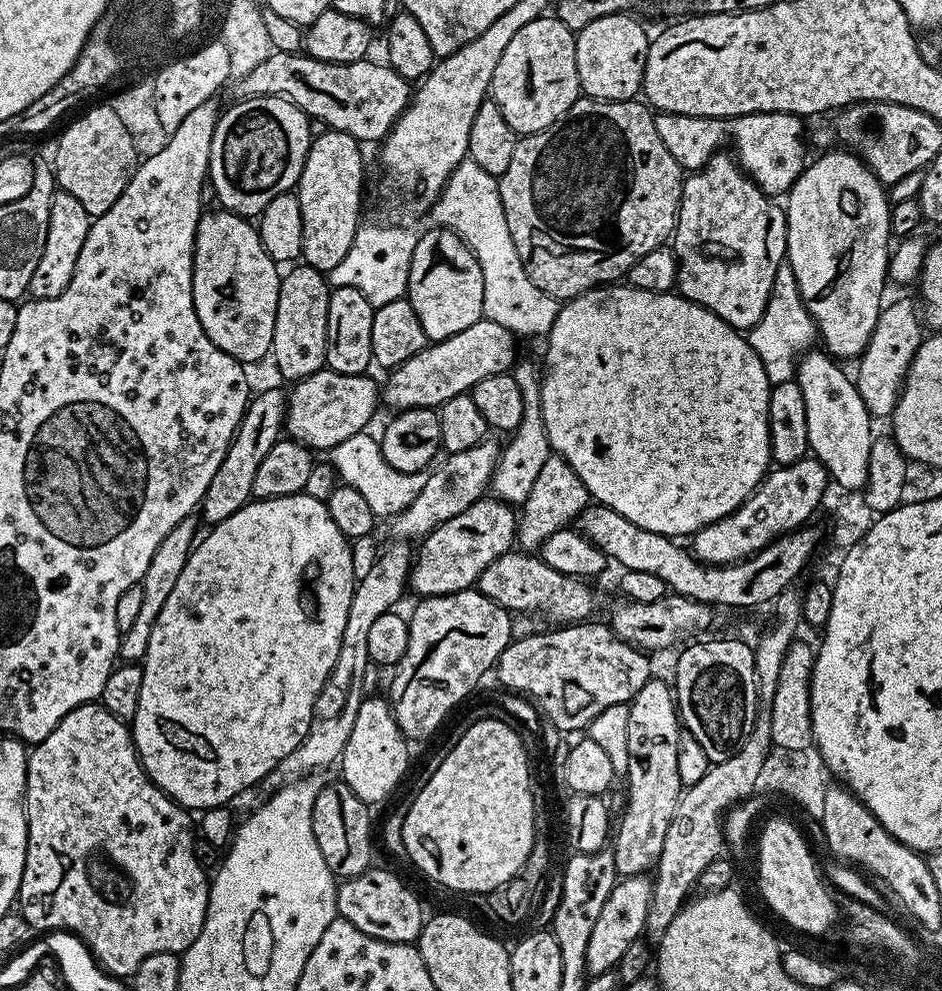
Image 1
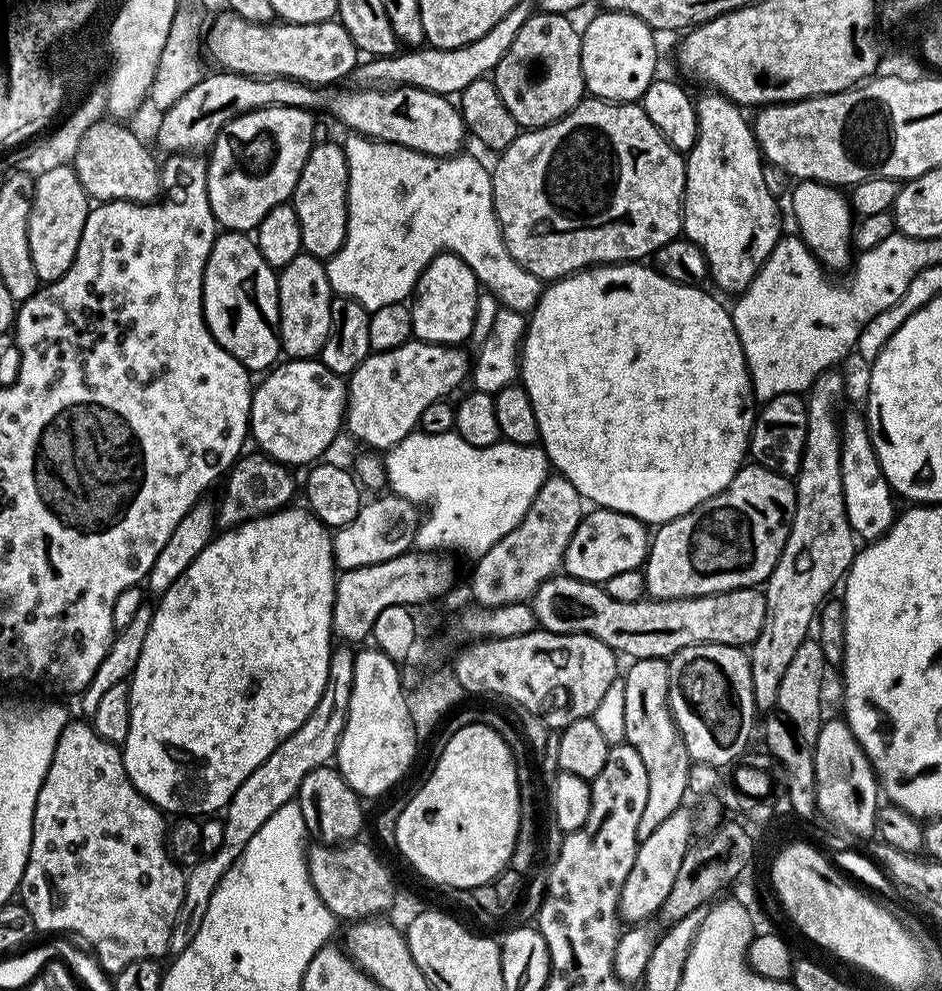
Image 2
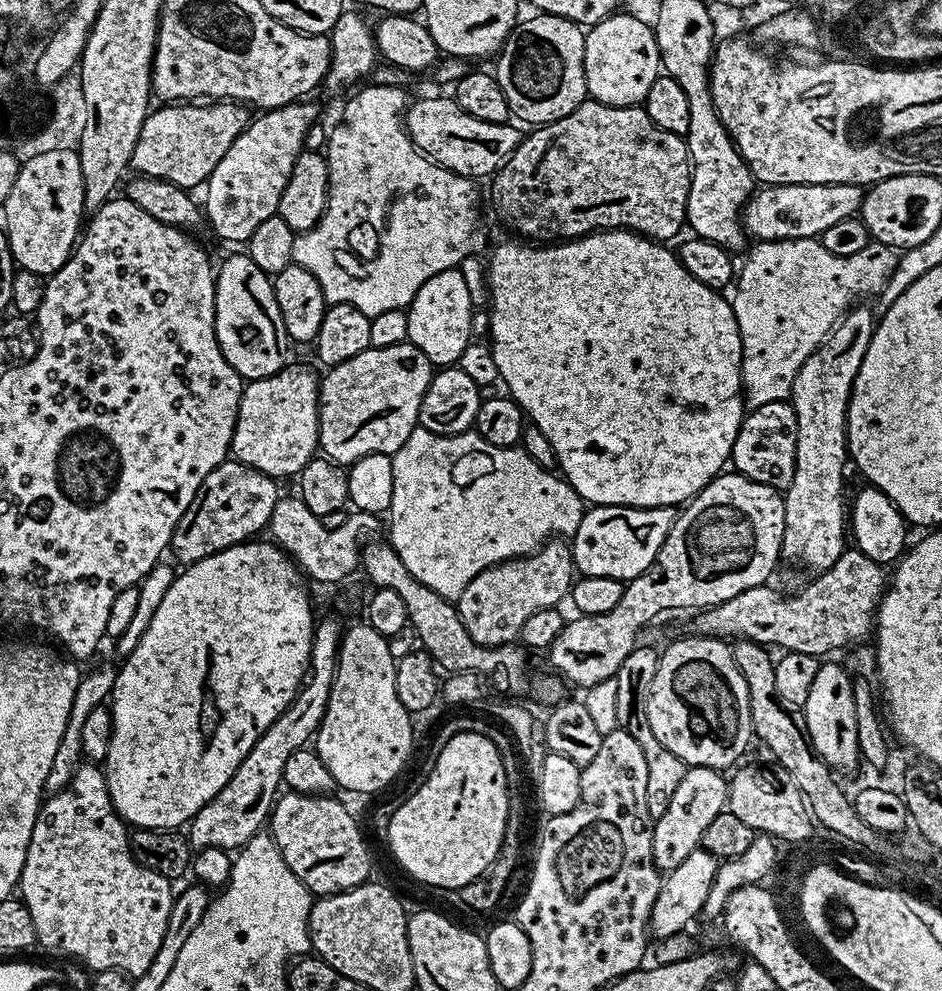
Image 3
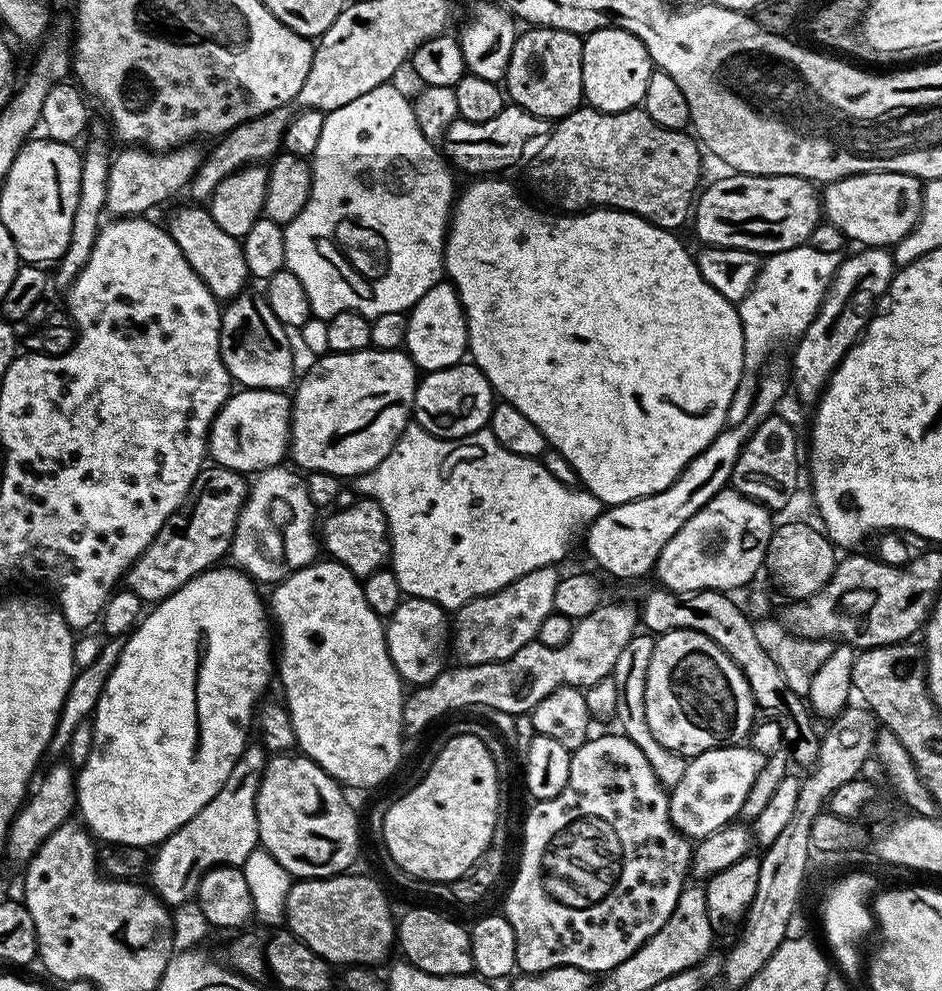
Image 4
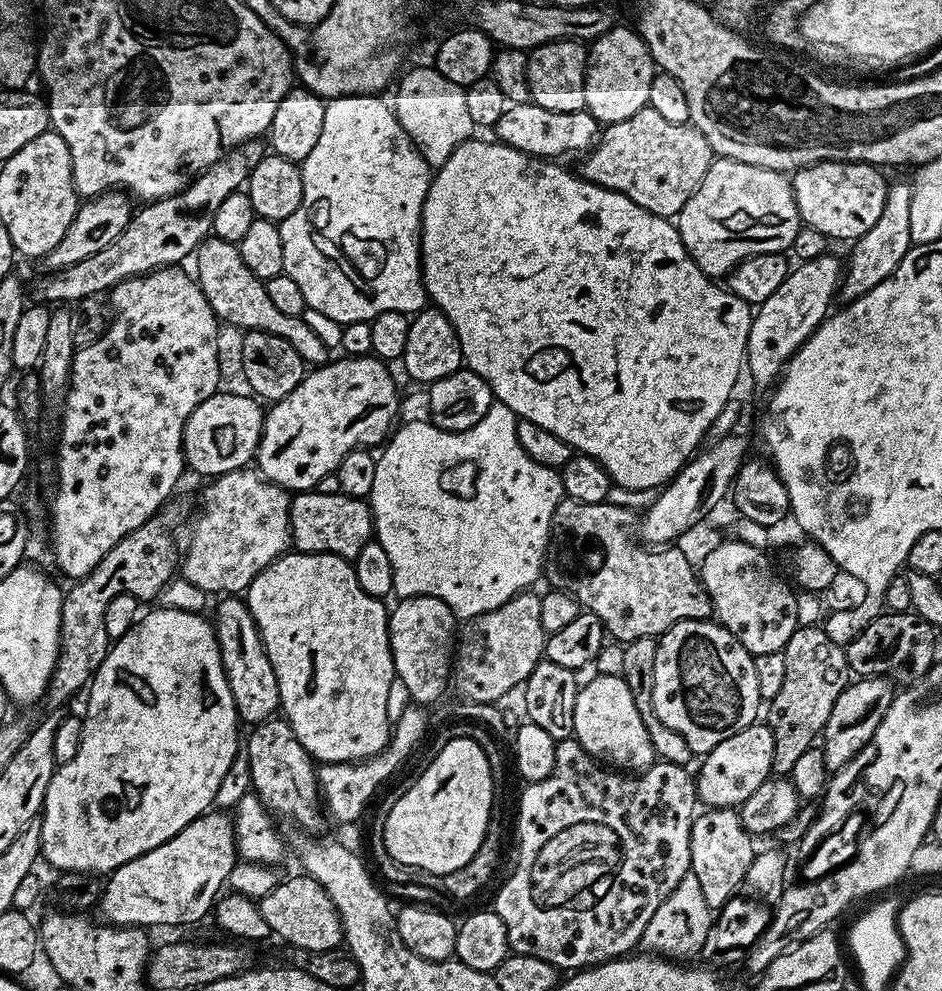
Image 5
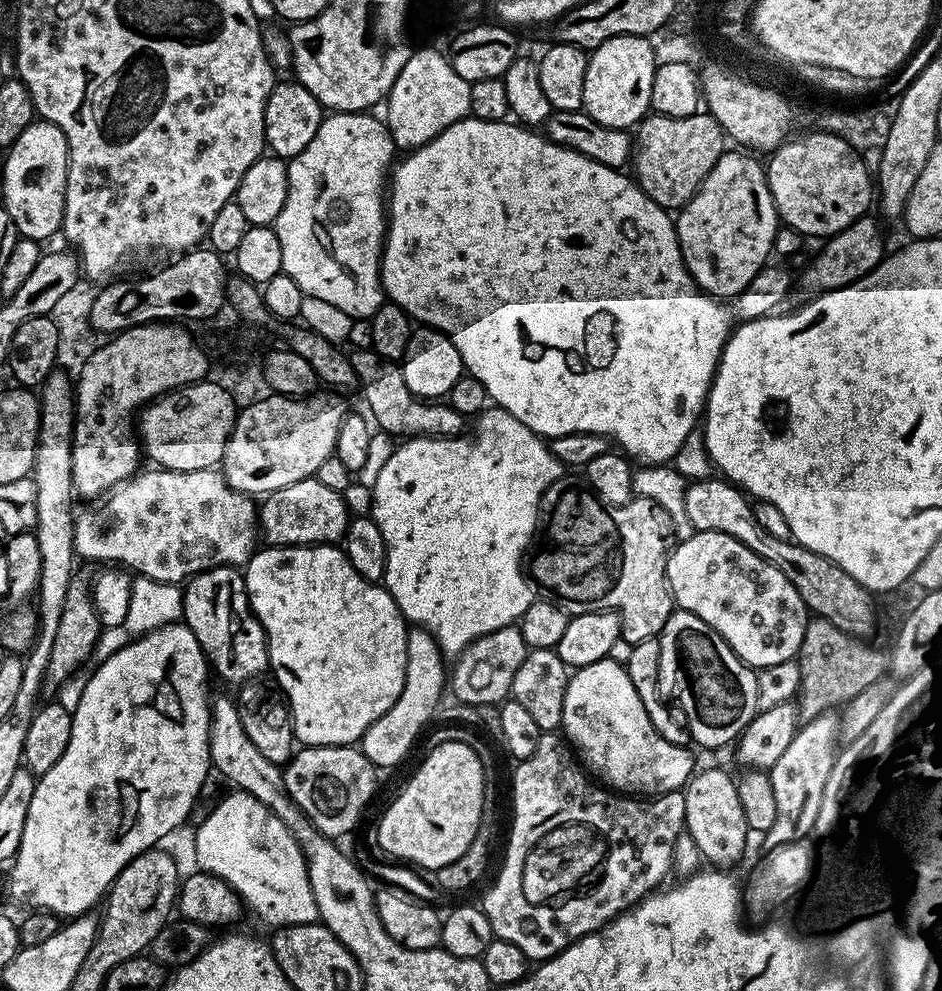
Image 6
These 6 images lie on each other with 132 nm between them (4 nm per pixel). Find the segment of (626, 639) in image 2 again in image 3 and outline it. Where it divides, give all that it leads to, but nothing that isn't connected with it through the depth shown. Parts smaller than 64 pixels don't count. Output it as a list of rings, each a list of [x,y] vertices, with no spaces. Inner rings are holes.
[[[846,550],[834,562],[830,570],[819,573],[813,584],[808,584],[801,590],[800,596],[783,596],[775,592],[768,584],[759,584],[750,590],[742,590],[734,598],[721,604],[714,604],[711,608],[697,611],[692,620],[691,631],[698,636],[711,636],[713,638],[739,638],[752,640],[756,644],[771,646],[773,649],[782,648],[785,653],[797,652],[824,658],[827,652],[836,652],[851,649],[864,642],[874,632],[876,609],[880,607],[880,598],[886,591],[885,569],[857,550]]]

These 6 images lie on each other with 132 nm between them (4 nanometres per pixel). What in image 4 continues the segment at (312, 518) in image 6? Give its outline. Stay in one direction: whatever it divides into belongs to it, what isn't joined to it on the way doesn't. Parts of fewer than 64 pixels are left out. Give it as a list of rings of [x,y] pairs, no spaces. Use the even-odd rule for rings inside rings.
[[[374,498],[357,499],[356,504],[348,509],[335,509],[327,513],[324,528],[319,529],[318,536],[329,557],[346,566],[357,576],[365,578],[383,569],[390,560],[390,541],[388,539],[388,519],[382,506]]]

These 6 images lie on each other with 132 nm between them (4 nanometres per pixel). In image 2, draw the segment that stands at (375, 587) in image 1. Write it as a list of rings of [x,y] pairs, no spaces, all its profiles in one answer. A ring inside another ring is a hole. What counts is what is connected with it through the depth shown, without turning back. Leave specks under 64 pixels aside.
[[[336,646],[332,649],[330,666],[326,686],[322,690],[322,698],[318,698],[318,706],[302,722],[302,726],[286,742],[238,786],[232,795],[232,801],[226,809],[226,819],[222,830],[222,846],[214,850],[214,854],[203,856],[195,866],[187,869],[184,877],[184,897],[182,906],[176,915],[176,921],[170,934],[168,943],[169,953],[175,954],[186,950],[190,942],[194,942],[194,934],[198,934],[198,926],[202,926],[202,918],[206,918],[206,910],[210,906],[210,898],[214,898],[214,890],[218,890],[218,882],[226,878],[226,870],[238,862],[242,850],[246,850],[246,842],[258,834],[258,829],[274,810],[282,810],[282,806],[293,803],[296,792],[302,786],[302,778],[310,774],[310,770],[318,770],[333,763],[338,742],[342,738],[342,730],[346,726],[346,714],[350,710],[350,690],[354,686],[354,662],[356,661],[353,649],[348,646]]]

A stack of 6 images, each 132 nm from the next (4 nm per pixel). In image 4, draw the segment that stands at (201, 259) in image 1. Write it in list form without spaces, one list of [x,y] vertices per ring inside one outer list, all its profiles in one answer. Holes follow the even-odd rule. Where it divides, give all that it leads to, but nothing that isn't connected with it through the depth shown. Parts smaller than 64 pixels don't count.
[[[245,290],[234,300],[227,301],[220,318],[220,353],[226,370],[233,381],[244,388],[287,389],[293,383],[292,371],[296,368],[296,360],[292,357],[292,344],[288,341],[289,329],[285,328],[278,318],[274,318],[274,310],[270,310],[267,300],[259,291]]]

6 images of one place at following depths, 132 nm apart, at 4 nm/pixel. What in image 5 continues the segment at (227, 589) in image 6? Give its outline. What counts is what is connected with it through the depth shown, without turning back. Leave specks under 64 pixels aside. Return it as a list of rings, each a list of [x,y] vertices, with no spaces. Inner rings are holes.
[[[226,596],[216,608],[212,621],[219,642],[223,670],[227,676],[231,696],[234,698],[237,719],[255,726],[271,719],[280,708],[280,691],[273,664],[265,652],[264,642],[247,603],[238,596]]]

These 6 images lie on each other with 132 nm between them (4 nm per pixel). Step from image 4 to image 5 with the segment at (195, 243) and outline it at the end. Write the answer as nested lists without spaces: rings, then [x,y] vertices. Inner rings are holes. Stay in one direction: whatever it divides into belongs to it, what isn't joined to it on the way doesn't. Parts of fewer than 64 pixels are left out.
[[[209,235],[208,239],[196,248],[195,260],[194,279],[200,285],[202,294],[206,294],[206,302],[210,302],[217,320],[225,325],[233,324],[240,328],[239,330],[265,332],[278,338],[286,338],[286,342],[290,342],[290,346],[298,350],[305,365],[319,366],[328,363],[330,350],[326,344],[318,338],[318,334],[314,334],[314,330],[310,330],[310,326],[306,326],[303,316],[281,314],[270,303],[264,281],[254,278],[254,273],[248,269],[246,262],[242,262],[242,254],[233,241]]]

